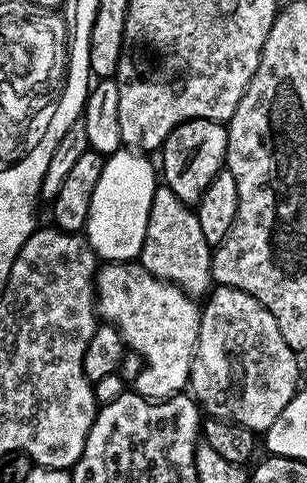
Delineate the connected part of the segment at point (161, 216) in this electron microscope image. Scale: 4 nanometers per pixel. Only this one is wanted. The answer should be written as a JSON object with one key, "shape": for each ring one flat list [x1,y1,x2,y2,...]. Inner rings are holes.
{"shape":[[166,184,156,185,153,208,149,208,149,228,145,228,145,244,141,244,137,259,139,265,144,266,153,276,180,286,186,294,203,296,213,286,212,253,213,248,201,233,198,213,177,200]]}

